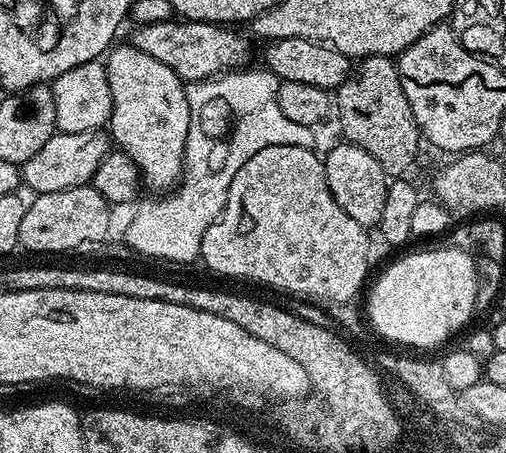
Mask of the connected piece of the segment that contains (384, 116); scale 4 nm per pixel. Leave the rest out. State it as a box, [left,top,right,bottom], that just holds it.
[334,57,422,179]

